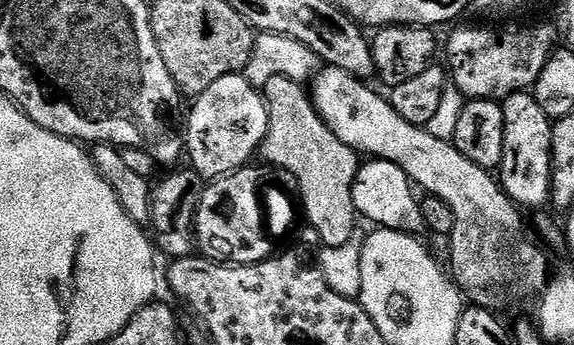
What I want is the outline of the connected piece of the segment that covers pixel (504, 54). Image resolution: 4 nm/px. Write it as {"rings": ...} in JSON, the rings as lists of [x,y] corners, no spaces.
{"rings":[[[548,23],[512,27],[509,31],[495,31],[492,27],[460,27],[448,39],[446,71],[450,83],[461,91],[465,100],[503,101],[514,93],[535,88],[542,65],[557,47],[557,28],[555,31]]]}

